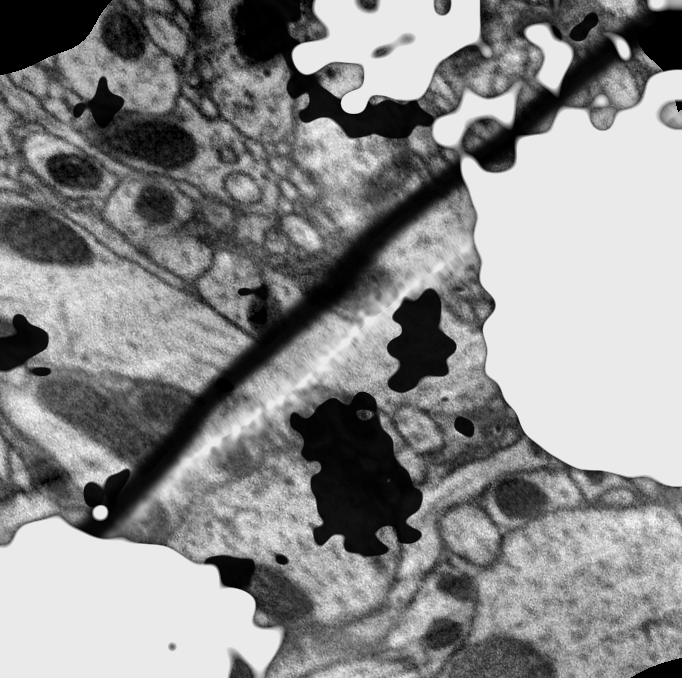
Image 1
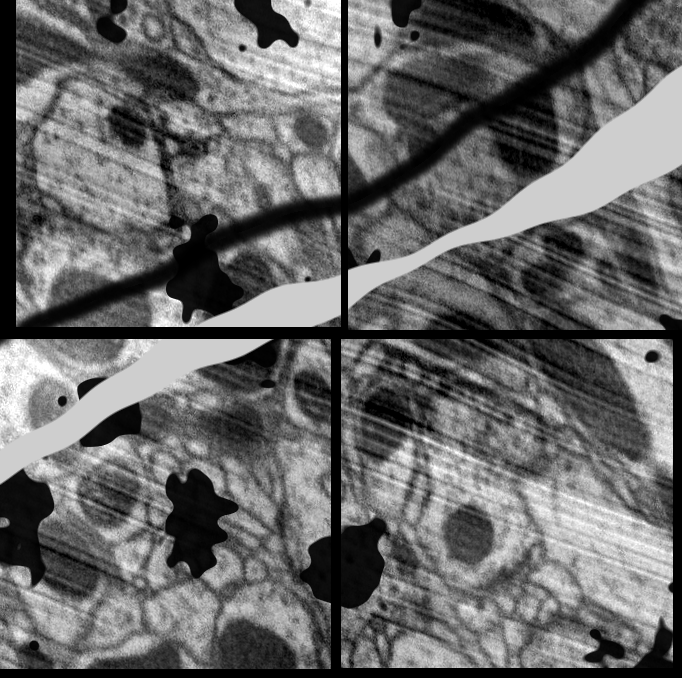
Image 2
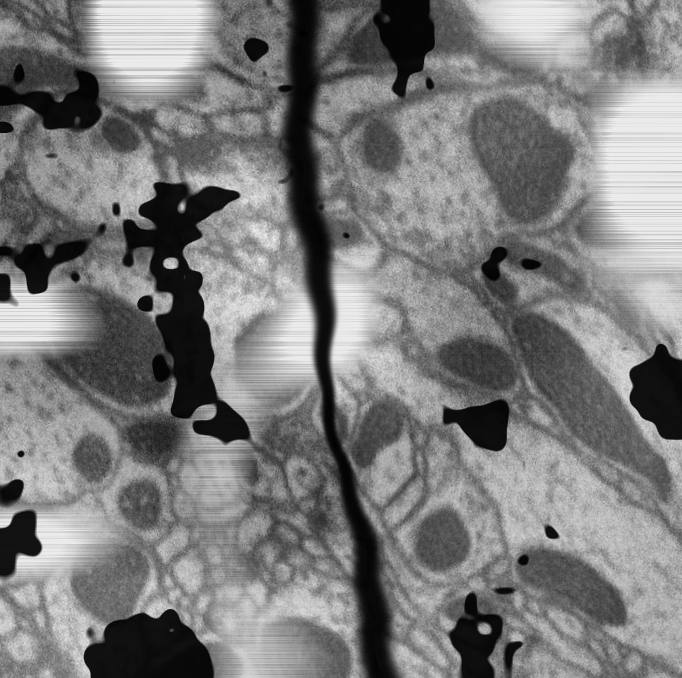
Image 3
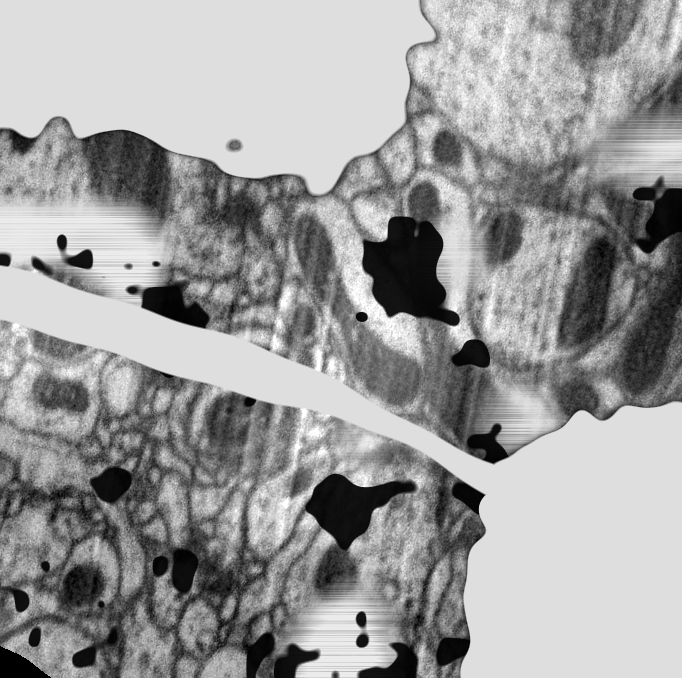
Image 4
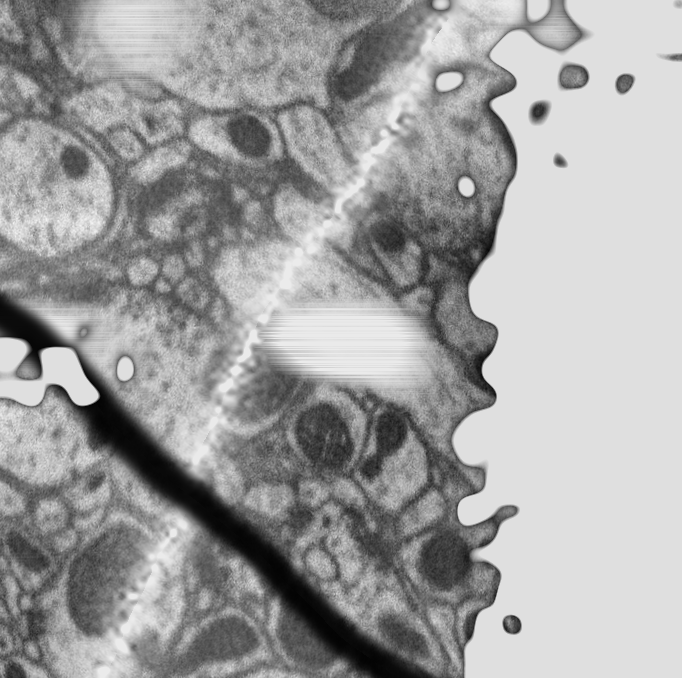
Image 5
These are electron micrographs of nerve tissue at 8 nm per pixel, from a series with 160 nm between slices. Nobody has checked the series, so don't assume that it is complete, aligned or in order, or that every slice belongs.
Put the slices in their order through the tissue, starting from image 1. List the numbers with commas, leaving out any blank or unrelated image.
1, 5, 3, 2, 4

